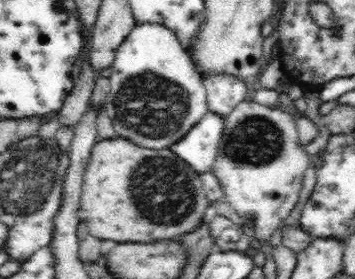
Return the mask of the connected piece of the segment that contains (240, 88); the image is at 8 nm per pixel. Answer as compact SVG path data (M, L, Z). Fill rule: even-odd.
M225 74L203 77L202 80L206 88L208 112L225 118L245 101L248 88L243 80Z

